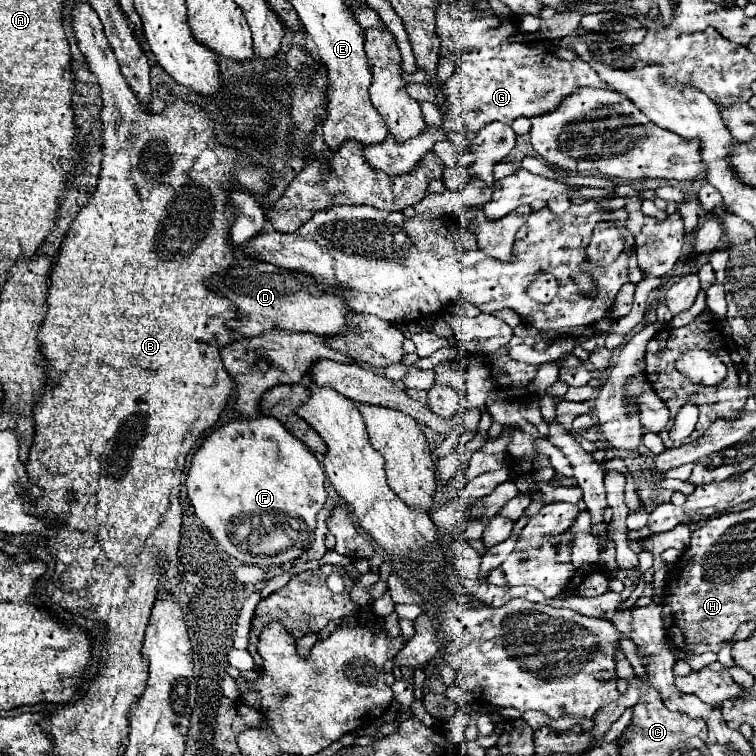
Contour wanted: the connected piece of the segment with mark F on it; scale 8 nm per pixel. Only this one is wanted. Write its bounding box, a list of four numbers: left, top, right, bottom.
[187,415,327,567]

